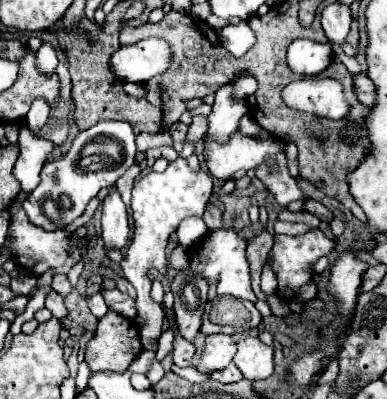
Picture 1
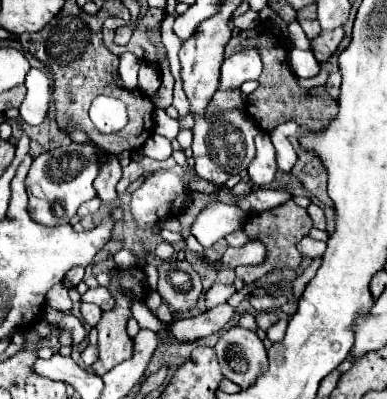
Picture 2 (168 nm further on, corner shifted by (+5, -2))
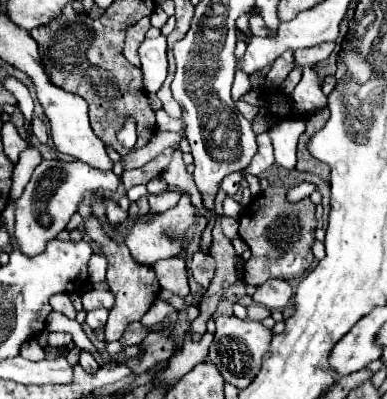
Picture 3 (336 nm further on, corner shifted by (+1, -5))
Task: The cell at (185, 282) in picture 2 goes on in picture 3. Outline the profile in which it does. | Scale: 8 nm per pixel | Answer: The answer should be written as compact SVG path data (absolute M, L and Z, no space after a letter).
M181 255L165 259L165 261L157 261L153 265L153 269L155 269L157 279L159 279L159 283L161 283L163 289L171 289L179 297L187 297L189 295L185 259Z

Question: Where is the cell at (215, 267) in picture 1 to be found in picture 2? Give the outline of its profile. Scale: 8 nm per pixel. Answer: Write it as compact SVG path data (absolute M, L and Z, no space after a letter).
M215 282L205 295L206 310L211 310L217 304L227 302L233 294L237 292L235 284L225 284L225 282Z

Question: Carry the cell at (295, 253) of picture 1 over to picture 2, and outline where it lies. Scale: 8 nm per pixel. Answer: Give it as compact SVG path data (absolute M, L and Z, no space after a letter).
M305 236L303 240L297 242L297 250L301 252L301 256L309 256L309 258L313 258L313 256L323 256L323 252L325 252L325 242L319 242L319 240L313 240L313 238Z

